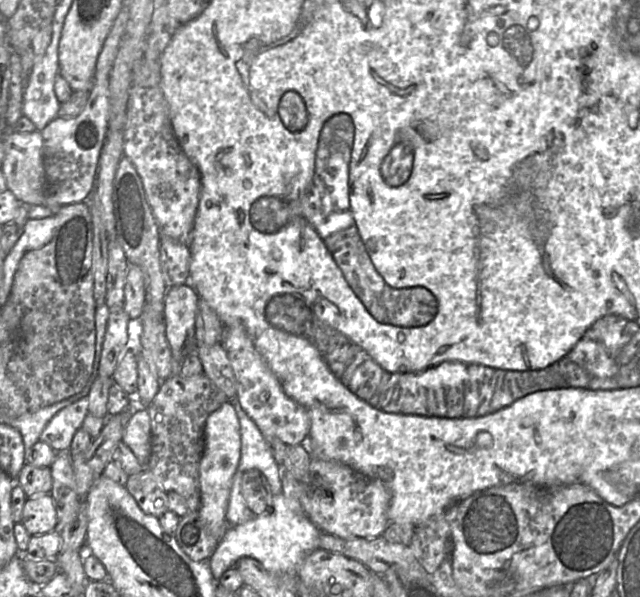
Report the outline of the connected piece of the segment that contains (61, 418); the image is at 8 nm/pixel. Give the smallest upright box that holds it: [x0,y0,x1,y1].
[39,396,88,452]

